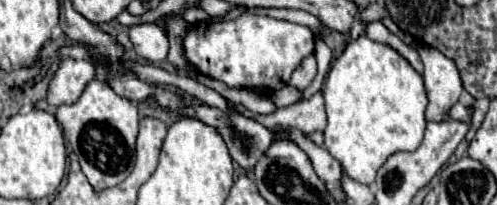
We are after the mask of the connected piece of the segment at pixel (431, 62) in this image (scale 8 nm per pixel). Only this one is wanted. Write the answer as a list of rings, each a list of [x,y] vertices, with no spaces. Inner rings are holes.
[[[421,45],[419,57],[425,65],[423,77],[425,77],[425,89],[429,95],[429,105],[425,111],[427,121],[447,121],[449,109],[459,101],[459,95],[463,91],[459,71],[451,59],[441,55],[435,47]]]

